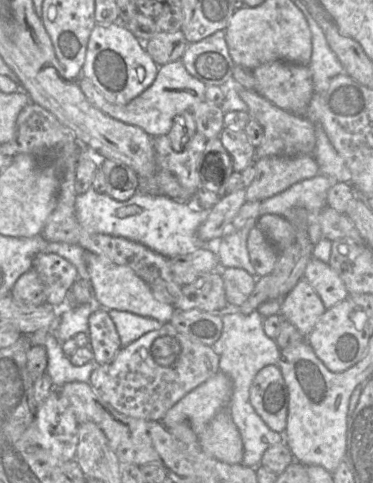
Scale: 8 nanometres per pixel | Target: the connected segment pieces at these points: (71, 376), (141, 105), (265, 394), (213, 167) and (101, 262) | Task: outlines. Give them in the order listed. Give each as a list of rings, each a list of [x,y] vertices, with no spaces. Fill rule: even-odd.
[[[39,329],[29,335],[31,345],[42,345],[46,348],[47,366],[45,373],[49,375],[55,388],[69,382],[89,382],[91,372],[97,365],[89,361],[84,365],[75,366],[62,350],[62,342],[58,341],[53,332]]]
[[[181,60],[159,66],[157,76],[151,86],[124,105],[107,101],[93,82],[85,76],[80,77],[78,84],[94,107],[116,120],[141,128],[151,137],[167,135],[172,127],[173,119],[178,114],[191,111],[199,102],[206,100],[205,91],[207,87],[187,71]]]
[[[271,364],[260,369],[249,394],[251,405],[267,426],[283,433],[287,424],[288,390],[279,367]]]
[[[219,137],[208,139],[198,167],[199,185],[193,196],[194,207],[210,210],[227,195],[226,185],[233,173],[232,158],[223,147]]]
[[[84,251],[84,259],[90,276],[95,301],[106,310],[115,309],[153,318],[161,323],[170,321],[175,308],[172,304],[157,300],[150,287],[130,267],[118,265],[109,259]]]

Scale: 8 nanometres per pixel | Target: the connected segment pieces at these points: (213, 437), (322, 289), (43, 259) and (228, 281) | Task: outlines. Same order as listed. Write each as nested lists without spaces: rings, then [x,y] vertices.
[[[228,409],[218,412],[198,435],[201,449],[209,456],[227,464],[240,464],[243,443]]]
[[[312,257],[303,278],[314,288],[326,309],[349,297],[345,284],[328,263]]]
[[[39,253],[33,259],[32,268],[43,283],[45,302],[56,308],[64,307],[68,290],[78,278],[76,267],[58,254]]]
[[[219,268],[224,283],[225,295],[230,307],[240,307],[252,293],[256,277],[242,268]]]

